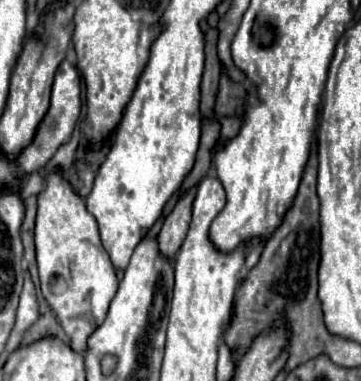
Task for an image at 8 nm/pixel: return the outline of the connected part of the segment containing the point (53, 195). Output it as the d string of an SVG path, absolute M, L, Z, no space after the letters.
M59 172L47 174L45 190L39 194L35 246L41 292L57 314L69 346L75 352L87 352L87 338L99 324L103 324L109 302L119 288L119 280L101 244L97 220L87 212L85 202Z

